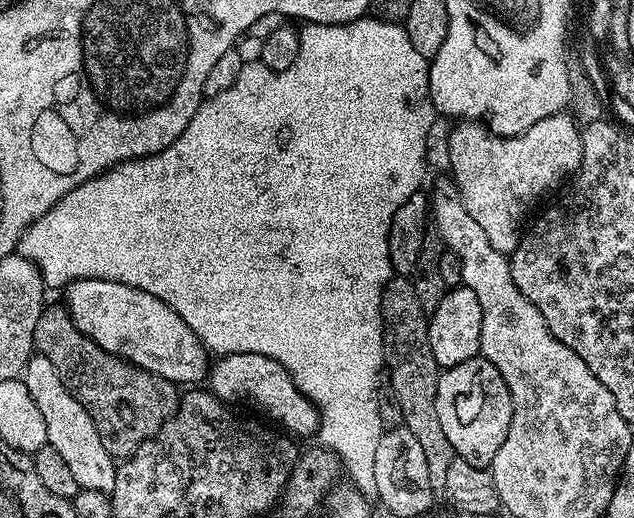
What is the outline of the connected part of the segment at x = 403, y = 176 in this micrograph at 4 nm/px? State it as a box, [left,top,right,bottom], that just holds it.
[16,18,436,502]

